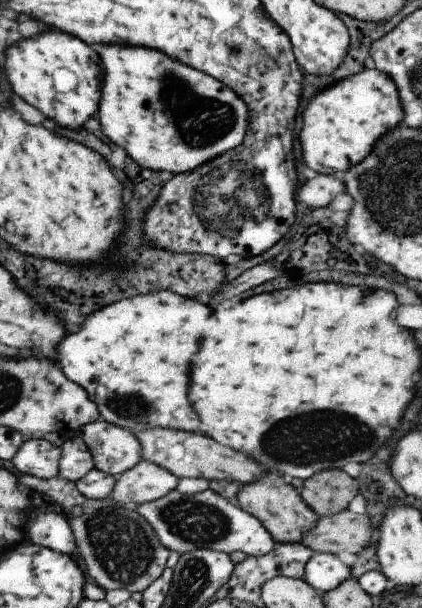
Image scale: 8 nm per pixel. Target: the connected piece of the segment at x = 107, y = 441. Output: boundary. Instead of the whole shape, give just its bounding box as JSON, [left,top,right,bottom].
[78,419,142,477]

